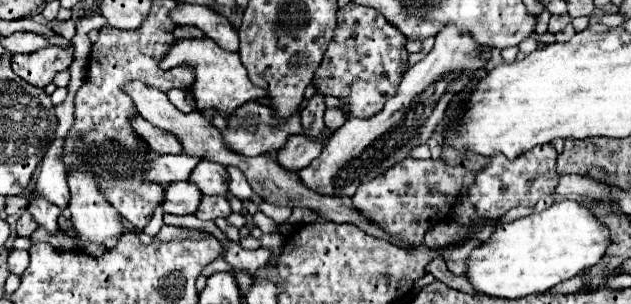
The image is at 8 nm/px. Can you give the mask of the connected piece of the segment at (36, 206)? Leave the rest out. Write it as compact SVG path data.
M33 198L27 206L29 214L33 216L33 220L37 222L39 228L45 228L49 234L55 234L59 230L57 226L57 218L59 218L59 206L47 202L45 198Z

